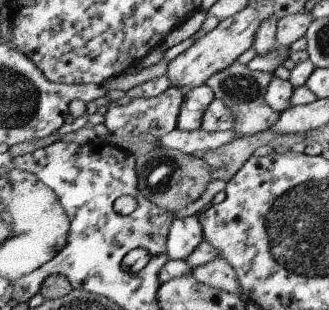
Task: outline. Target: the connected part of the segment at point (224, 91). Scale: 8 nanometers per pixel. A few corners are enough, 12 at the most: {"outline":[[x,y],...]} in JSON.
{"outline":[[235,61],[204,84],[246,136],[279,117],[263,99],[272,74]]}

